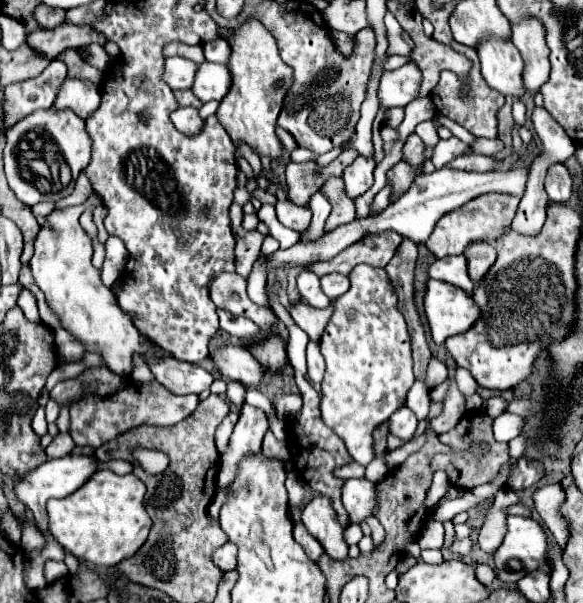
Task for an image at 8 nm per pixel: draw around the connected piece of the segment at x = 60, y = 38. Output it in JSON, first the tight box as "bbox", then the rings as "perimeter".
{"bbox":[28,23,108,61],"perimeter":[[[62,23],[60,27],[54,27],[52,31],[36,29],[28,35],[30,49],[46,57],[48,61],[56,59],[68,47],[84,47],[90,43],[106,45],[108,39],[88,25],[70,25],[70,23]]]}

